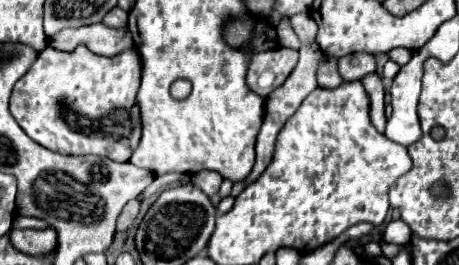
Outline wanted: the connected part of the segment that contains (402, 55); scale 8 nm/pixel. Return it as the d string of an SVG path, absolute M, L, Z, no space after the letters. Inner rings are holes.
M398 47L398 49L388 51L388 55L390 55L390 59L396 61L398 65L406 65L406 63L410 61L410 57L412 57L412 51L408 51L408 49L404 49L404 47Z

